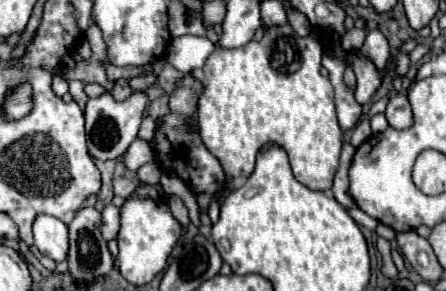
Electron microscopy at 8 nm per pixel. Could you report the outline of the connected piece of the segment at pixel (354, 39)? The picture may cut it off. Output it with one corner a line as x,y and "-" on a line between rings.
353,28
346,33
341,38
342,48
348,52
349,50
358,50
363,45
366,37
366,30
360,28

